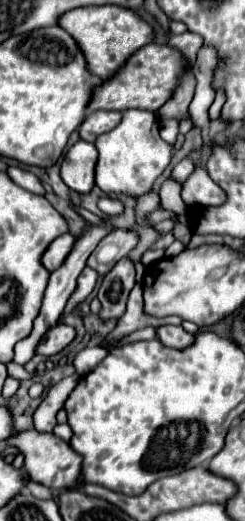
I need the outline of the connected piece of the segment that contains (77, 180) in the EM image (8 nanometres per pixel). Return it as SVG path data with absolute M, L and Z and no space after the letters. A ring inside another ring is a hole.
M76 142L64 156L60 174L64 184L80 194L88 194L94 188L94 166L96 166L96 146L90 142Z

